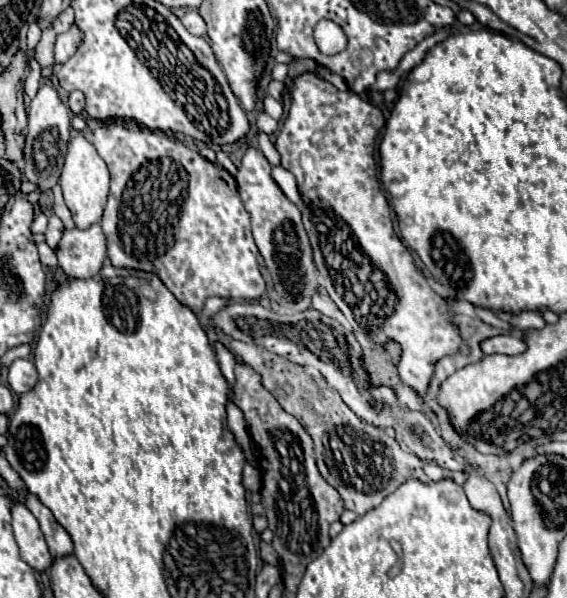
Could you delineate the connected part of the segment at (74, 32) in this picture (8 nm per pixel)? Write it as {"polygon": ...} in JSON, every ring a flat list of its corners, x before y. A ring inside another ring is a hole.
{"polygon":[[72,25,68,33,58,35,56,43,54,43,54,59,56,59,56,63,68,61,76,53,76,49,82,45,82,41,84,41,84,35,80,33,80,29,76,29,76,25]]}

